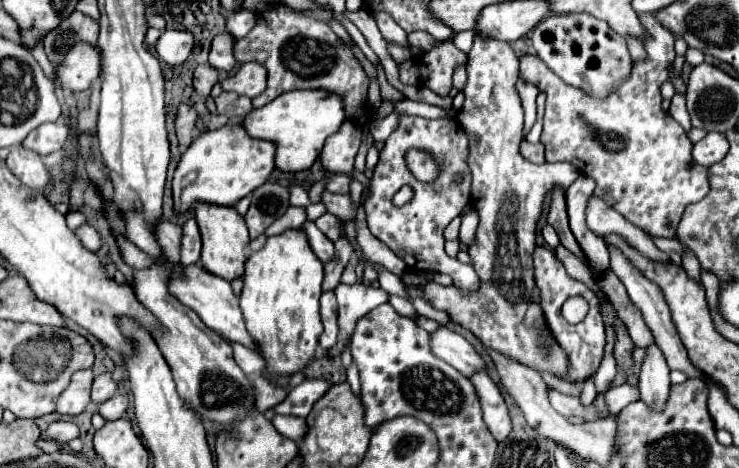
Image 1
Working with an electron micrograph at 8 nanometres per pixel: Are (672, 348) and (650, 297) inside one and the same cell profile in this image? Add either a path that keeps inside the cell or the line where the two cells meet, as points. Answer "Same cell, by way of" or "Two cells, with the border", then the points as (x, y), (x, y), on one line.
Same cell, by way of (653, 323)

